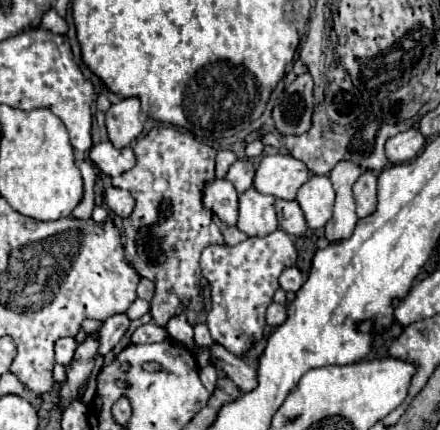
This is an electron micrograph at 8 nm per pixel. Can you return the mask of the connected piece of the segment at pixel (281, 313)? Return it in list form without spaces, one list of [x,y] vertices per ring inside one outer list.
[[[271,303],[267,309],[267,325],[279,327],[287,319],[287,307],[281,303]]]

